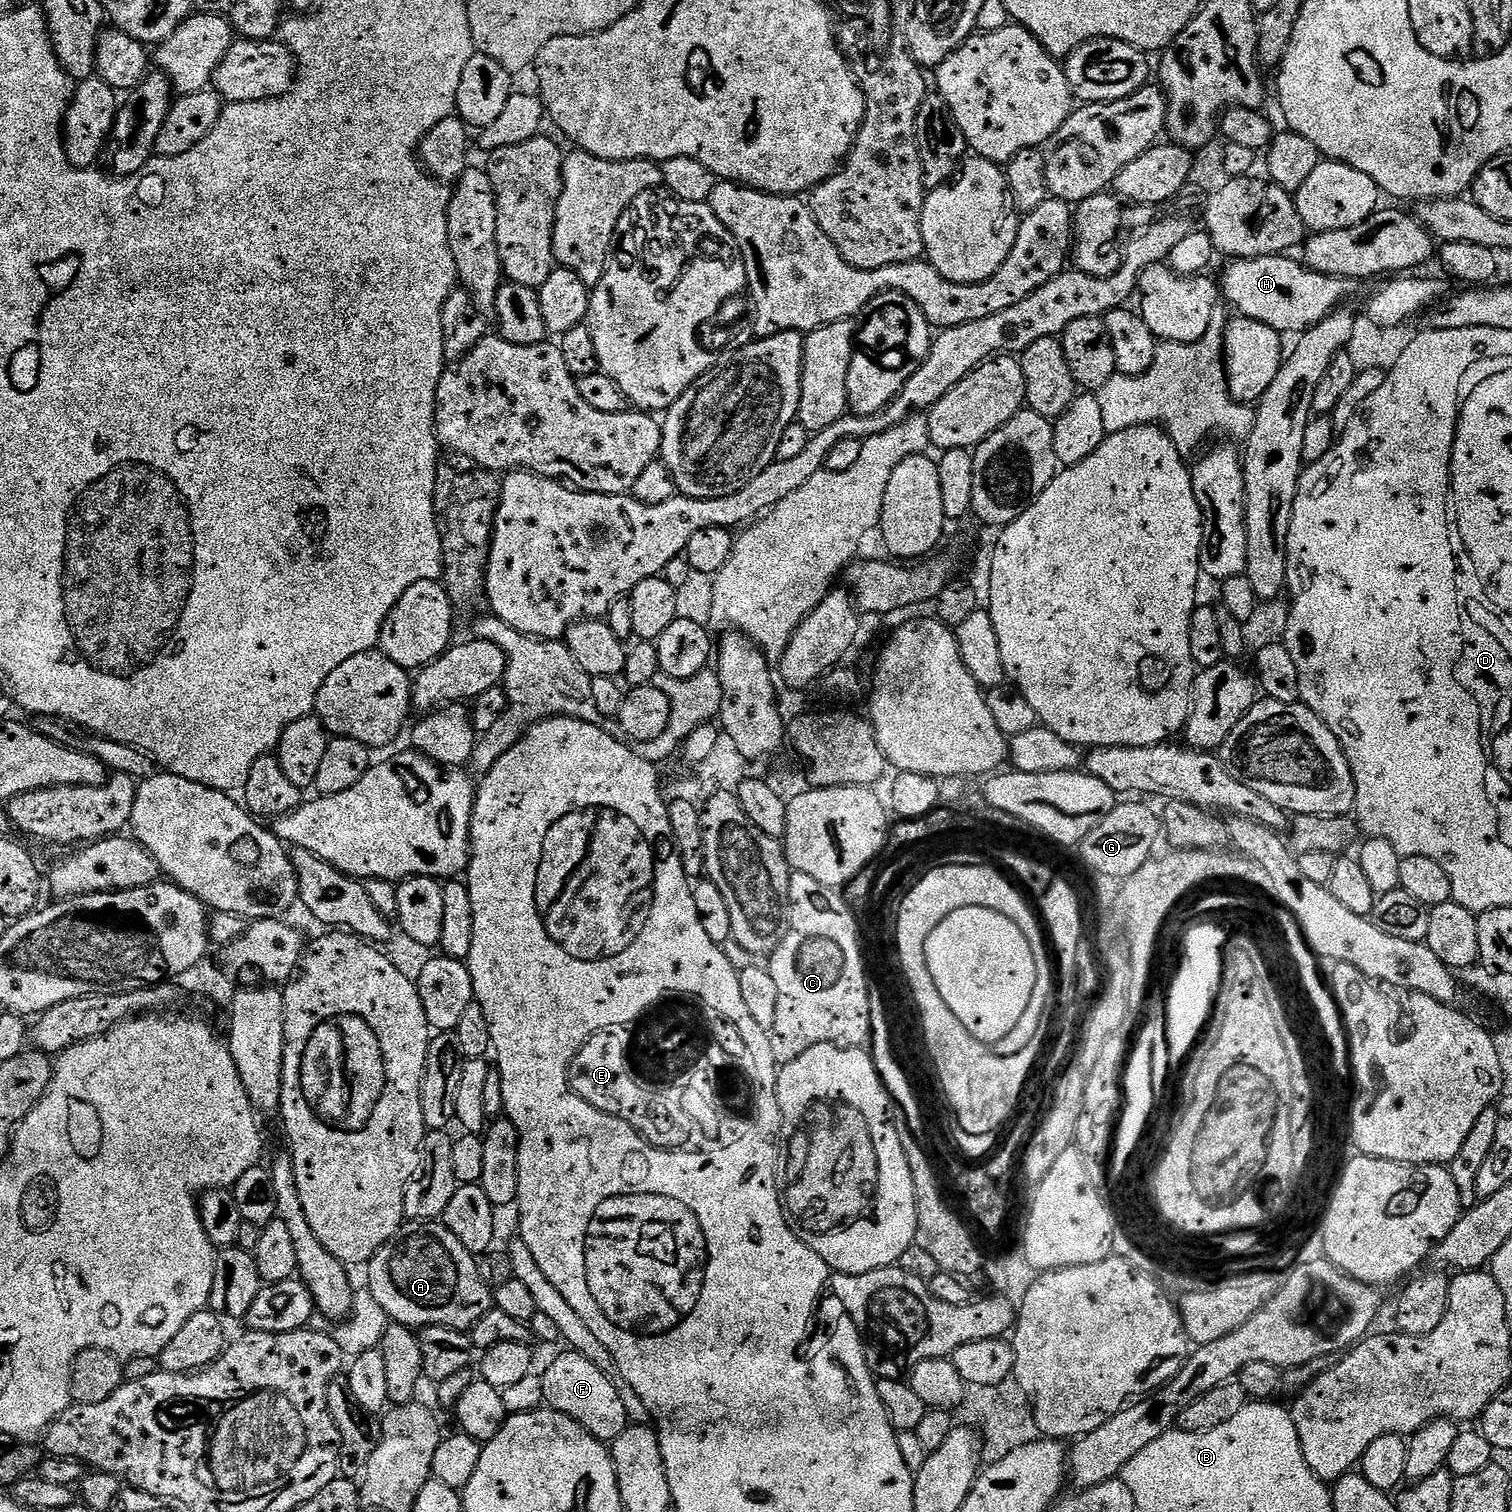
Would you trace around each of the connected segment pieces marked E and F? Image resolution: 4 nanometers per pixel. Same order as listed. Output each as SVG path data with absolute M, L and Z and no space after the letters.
M627 1024L610 1026L595 1032L578 1050L578 1054L568 1064L568 1085L590 1106L623 1118L646 1134L654 1146L663 1148L686 1148L697 1134L695 1124L690 1122L688 1109L677 1096L652 1078L637 1074L631 1058L632 1028Z
M564 1350L548 1369L543 1369L542 1375L544 1404L551 1411L566 1414L566 1418L581 1424L594 1438L611 1442L630 1427L626 1406L622 1406L622 1394L618 1394L615 1379L594 1366L594 1362L582 1353Z

